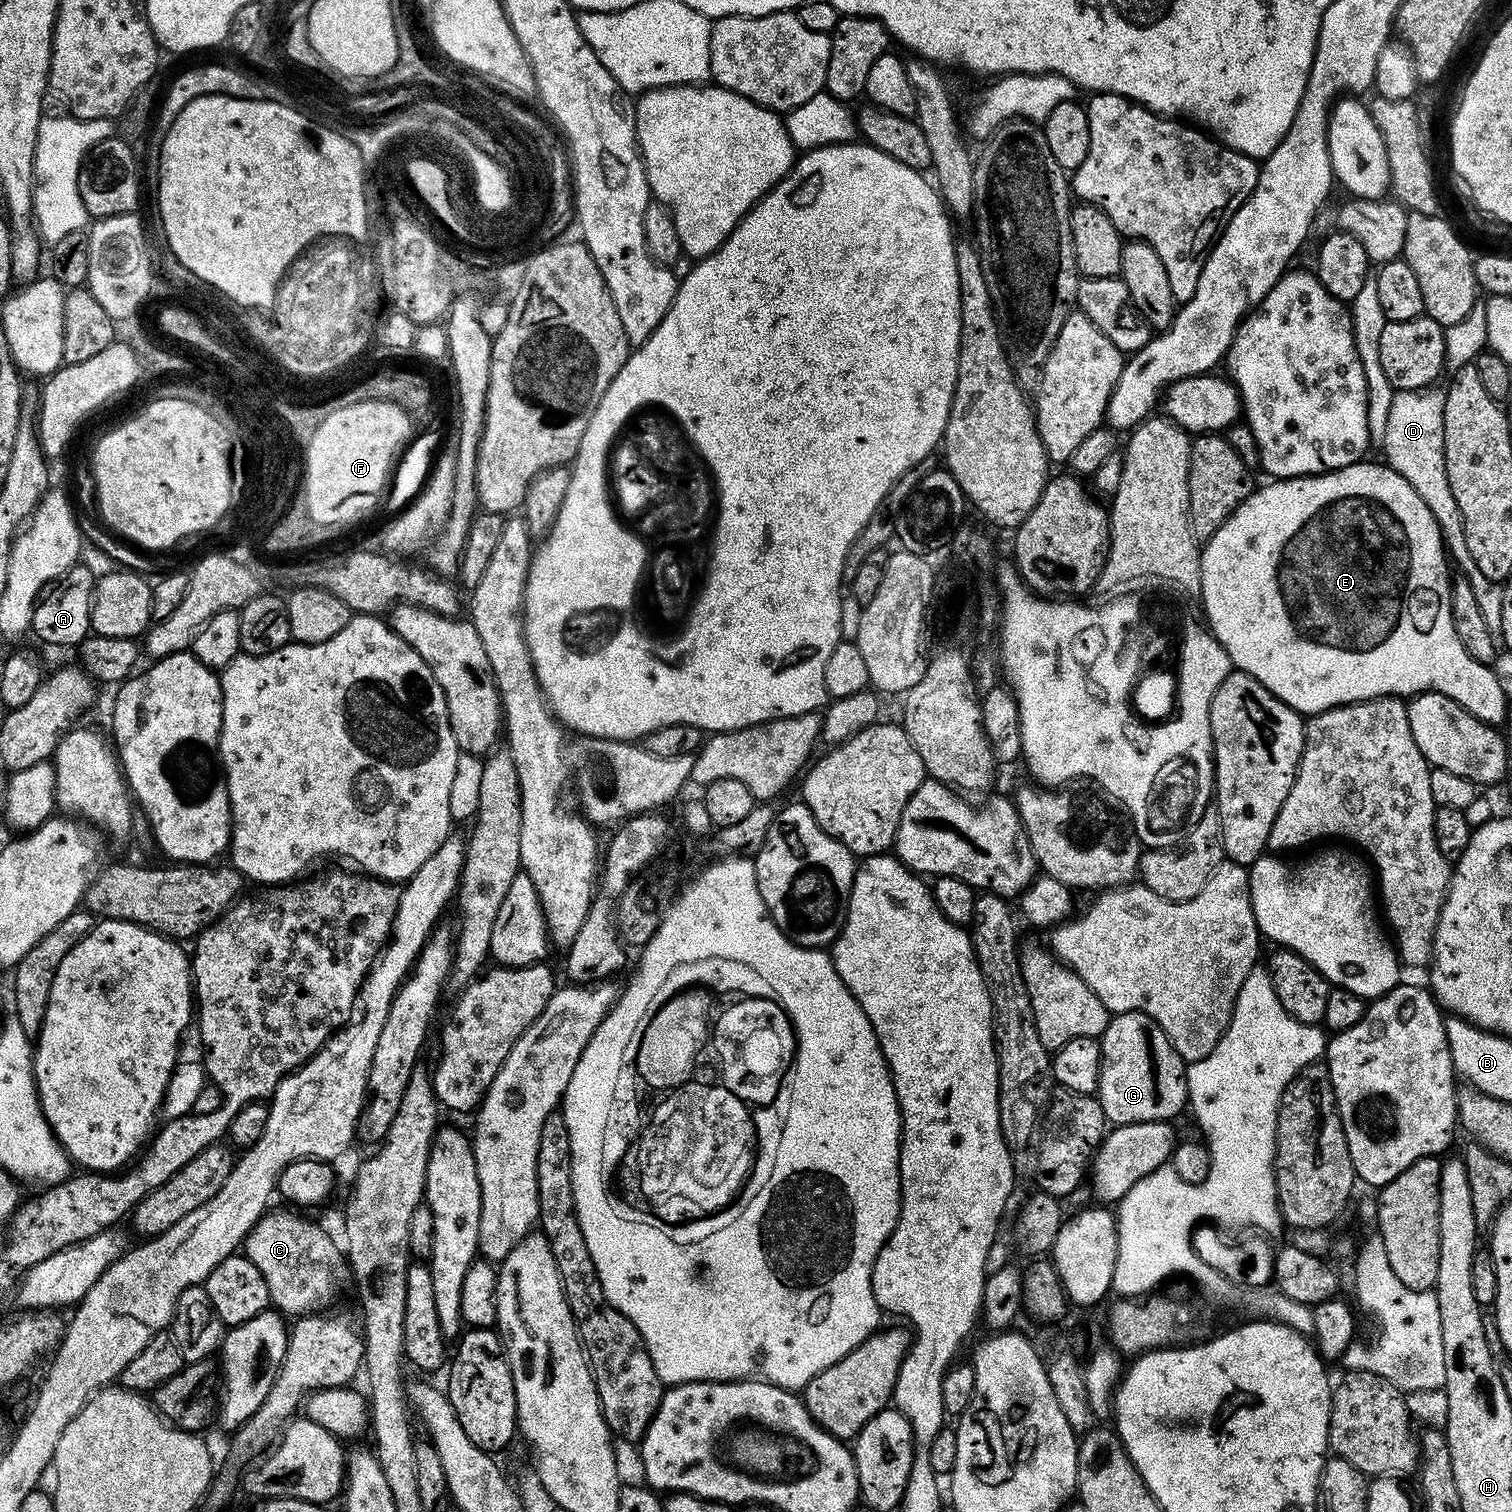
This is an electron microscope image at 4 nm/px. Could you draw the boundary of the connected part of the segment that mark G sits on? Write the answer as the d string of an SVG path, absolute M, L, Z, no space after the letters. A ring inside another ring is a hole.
M1117 1012L1111 1017L1106 1030L1099 1036L1100 1042L1100 1086L1098 1099L1104 1119L1109 1125L1137 1124L1138 1122L1175 1121L1175 1116L1188 1100L1188 1076L1184 1073L1186 1062L1174 1050L1170 1038L1150 1018L1141 1012Z

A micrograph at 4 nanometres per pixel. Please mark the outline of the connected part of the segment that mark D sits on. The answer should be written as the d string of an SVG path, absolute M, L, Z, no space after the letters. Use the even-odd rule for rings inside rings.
M1439 387L1419 388L1409 392L1397 391L1390 403L1389 418L1382 441L1383 459L1414 490L1418 498L1430 506L1430 514L1438 522L1440 531L1444 533L1444 546L1451 563L1461 571L1461 577L1470 582L1482 618L1493 637L1499 637L1502 624L1503 585L1487 578L1486 574L1475 565L1470 549L1466 545L1465 527L1462 526L1462 510L1458 510L1458 501L1450 491L1450 478L1446 478L1446 458L1444 457L1444 392Z

